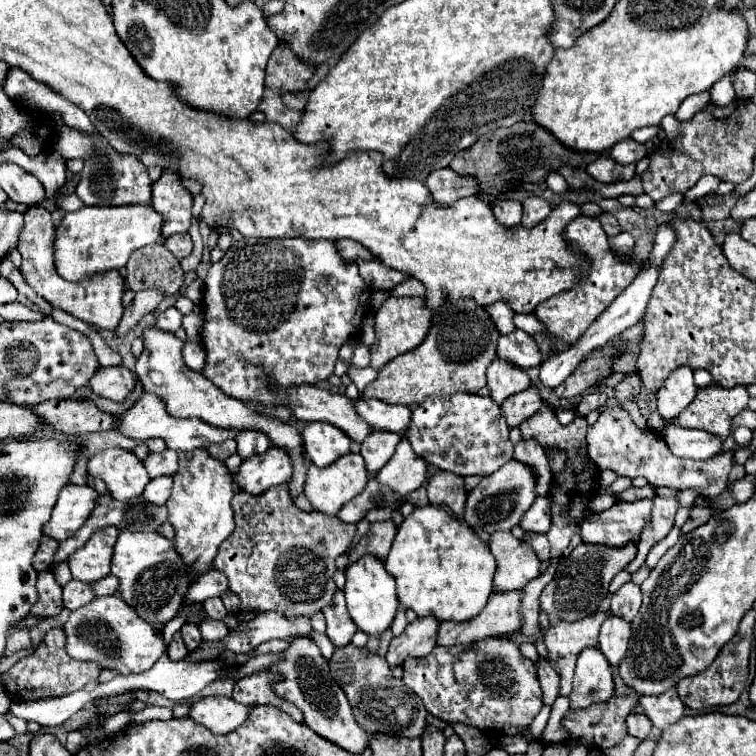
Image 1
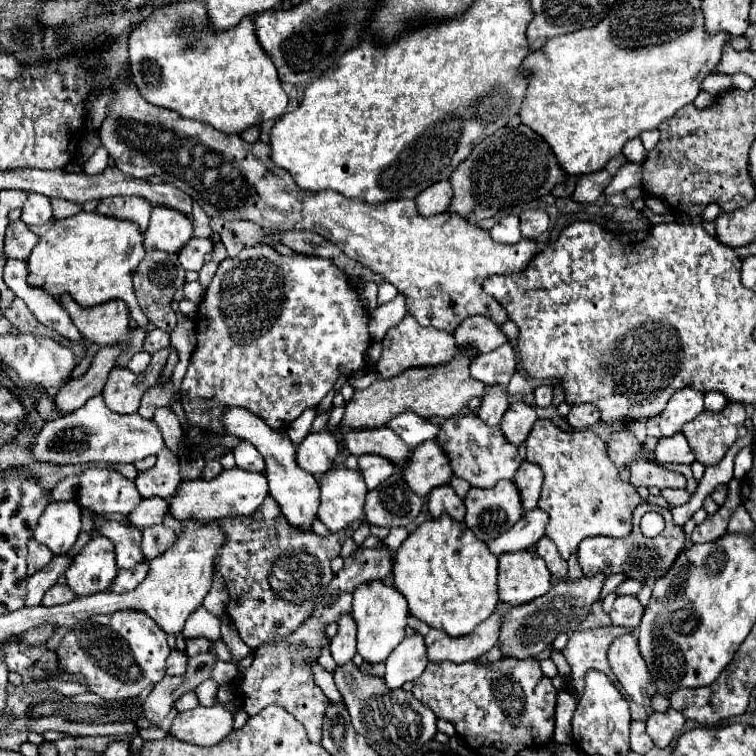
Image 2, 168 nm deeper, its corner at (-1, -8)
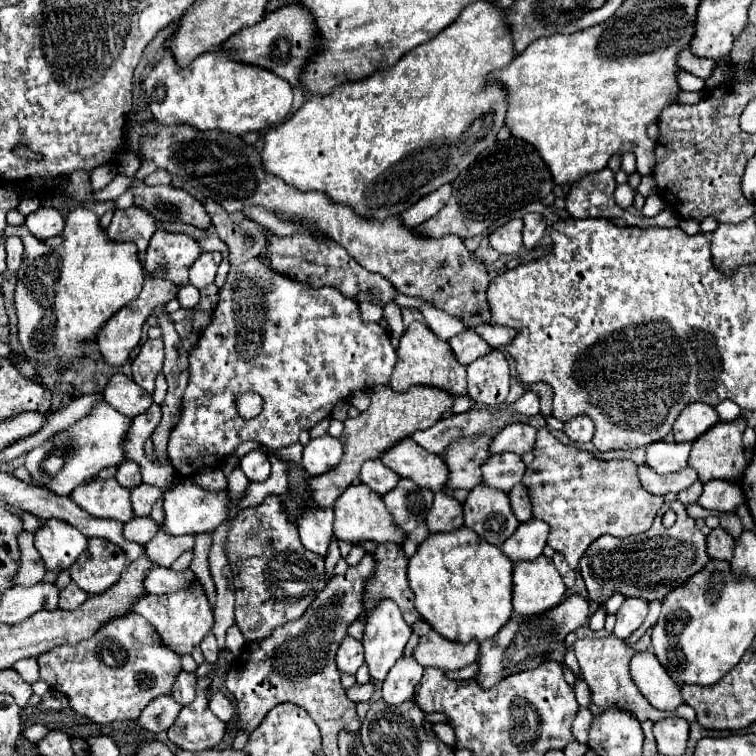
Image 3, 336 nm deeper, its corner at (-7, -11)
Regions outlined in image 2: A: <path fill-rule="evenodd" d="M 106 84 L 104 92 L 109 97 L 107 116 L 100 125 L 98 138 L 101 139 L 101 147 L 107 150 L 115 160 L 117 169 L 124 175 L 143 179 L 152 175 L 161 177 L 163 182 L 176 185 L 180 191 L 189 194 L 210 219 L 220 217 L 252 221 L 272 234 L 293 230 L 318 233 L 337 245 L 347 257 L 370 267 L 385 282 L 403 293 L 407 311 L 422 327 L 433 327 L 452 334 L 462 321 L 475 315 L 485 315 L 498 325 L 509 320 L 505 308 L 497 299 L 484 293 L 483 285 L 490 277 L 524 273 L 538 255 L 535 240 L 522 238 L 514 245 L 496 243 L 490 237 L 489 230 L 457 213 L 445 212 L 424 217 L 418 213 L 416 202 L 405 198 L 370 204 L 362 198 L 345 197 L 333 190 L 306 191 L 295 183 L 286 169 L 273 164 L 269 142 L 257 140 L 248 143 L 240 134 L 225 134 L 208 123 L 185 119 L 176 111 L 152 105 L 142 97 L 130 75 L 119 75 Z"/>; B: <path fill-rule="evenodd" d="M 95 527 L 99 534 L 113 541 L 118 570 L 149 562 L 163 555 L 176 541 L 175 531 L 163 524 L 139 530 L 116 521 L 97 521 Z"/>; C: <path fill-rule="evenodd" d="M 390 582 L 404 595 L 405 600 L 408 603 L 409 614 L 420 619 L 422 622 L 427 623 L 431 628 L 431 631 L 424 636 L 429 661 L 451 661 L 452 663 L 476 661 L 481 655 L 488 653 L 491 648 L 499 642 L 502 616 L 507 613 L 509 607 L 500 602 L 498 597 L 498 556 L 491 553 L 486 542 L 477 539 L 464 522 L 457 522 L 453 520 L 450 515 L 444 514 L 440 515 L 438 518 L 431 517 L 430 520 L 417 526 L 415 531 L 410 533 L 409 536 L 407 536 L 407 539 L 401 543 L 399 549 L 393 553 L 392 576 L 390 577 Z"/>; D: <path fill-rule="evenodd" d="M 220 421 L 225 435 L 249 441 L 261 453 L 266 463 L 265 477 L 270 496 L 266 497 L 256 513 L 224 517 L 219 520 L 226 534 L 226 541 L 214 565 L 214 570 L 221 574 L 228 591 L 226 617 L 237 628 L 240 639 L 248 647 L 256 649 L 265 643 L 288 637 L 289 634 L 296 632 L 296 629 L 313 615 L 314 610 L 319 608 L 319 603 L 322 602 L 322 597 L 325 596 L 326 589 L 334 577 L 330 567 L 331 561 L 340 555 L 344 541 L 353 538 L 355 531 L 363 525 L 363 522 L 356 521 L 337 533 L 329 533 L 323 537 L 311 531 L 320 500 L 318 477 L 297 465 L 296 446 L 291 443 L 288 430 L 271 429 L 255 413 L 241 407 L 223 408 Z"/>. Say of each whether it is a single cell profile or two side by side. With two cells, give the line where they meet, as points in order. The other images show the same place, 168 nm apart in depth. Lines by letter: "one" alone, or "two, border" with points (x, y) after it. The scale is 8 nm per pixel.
A: one
B: two, border (142, 530), (140, 550), (146, 561)
C: two, border (500, 602), (484, 621), (467, 634), (455, 637), (450, 636), (442, 629), (431, 628)
D: two, border (270, 495), (277, 503), (280, 512), (291, 524), (295, 527), (310, 528)

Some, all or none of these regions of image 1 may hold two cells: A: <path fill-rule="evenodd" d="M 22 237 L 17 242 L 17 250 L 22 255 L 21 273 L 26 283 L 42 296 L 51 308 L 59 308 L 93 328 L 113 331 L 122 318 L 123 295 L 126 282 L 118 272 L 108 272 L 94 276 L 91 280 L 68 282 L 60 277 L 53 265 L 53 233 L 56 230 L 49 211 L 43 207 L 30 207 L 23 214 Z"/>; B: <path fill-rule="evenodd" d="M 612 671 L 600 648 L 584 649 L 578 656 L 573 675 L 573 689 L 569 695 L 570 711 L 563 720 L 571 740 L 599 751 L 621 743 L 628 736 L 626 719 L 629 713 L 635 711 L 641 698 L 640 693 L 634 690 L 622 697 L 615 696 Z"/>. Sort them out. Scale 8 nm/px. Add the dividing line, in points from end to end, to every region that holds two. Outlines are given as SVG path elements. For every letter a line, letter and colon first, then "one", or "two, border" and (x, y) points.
A: one
B: two, border (614, 696), (603, 703), (595, 703), (578, 710), (570, 710)

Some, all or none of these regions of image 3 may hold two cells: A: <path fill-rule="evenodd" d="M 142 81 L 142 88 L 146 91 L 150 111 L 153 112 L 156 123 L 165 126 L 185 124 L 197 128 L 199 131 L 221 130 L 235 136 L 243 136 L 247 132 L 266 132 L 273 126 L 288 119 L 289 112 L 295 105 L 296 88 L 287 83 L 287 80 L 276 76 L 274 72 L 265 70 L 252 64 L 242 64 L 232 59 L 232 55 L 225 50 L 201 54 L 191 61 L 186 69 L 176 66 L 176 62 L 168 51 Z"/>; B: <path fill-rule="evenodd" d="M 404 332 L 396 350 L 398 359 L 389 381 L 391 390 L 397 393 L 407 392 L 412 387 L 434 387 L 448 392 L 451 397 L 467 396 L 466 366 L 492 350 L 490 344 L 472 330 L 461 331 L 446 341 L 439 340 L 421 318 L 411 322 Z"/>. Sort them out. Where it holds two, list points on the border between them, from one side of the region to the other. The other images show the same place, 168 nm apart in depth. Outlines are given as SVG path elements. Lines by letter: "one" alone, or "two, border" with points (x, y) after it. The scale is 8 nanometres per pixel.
A: one
B: two, border (446, 341), (454, 357), (465, 367)

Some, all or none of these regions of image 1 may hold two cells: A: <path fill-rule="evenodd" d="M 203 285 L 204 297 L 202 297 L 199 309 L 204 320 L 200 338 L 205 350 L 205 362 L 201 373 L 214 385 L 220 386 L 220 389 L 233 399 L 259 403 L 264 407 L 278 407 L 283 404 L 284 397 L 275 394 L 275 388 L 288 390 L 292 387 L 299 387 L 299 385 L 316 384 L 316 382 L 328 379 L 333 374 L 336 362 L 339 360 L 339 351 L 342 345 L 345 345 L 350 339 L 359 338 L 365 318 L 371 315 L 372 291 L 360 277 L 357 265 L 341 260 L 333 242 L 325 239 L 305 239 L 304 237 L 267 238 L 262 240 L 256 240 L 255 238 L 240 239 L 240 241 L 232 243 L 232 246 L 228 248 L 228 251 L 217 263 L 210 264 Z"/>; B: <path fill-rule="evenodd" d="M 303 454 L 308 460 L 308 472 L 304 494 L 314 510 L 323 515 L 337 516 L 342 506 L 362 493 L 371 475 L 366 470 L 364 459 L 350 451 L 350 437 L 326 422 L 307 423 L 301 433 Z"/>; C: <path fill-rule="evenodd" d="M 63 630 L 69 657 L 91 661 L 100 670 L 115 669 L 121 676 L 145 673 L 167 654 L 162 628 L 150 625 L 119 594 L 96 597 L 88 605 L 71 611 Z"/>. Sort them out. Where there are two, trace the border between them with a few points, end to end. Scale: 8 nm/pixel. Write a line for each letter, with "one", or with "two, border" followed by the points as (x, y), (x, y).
A: one
B: two, border (348, 452), (322, 467), (314, 463), (308, 463)
C: one

